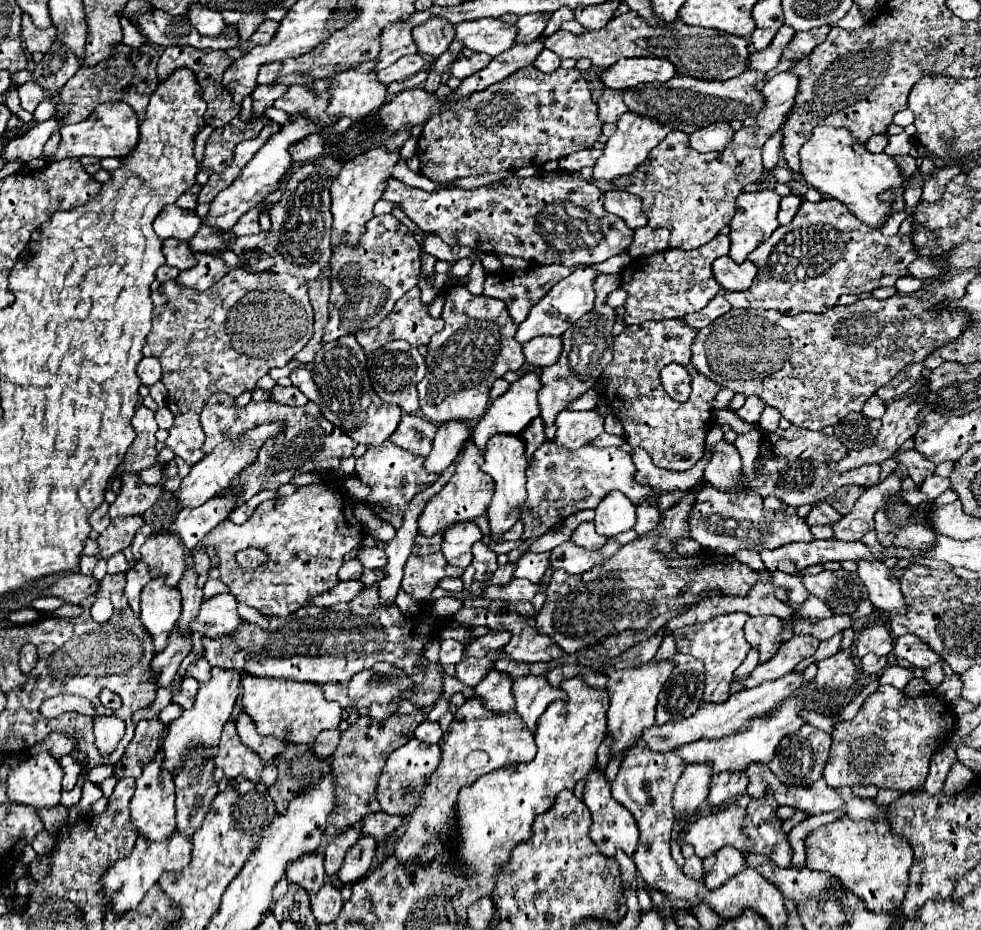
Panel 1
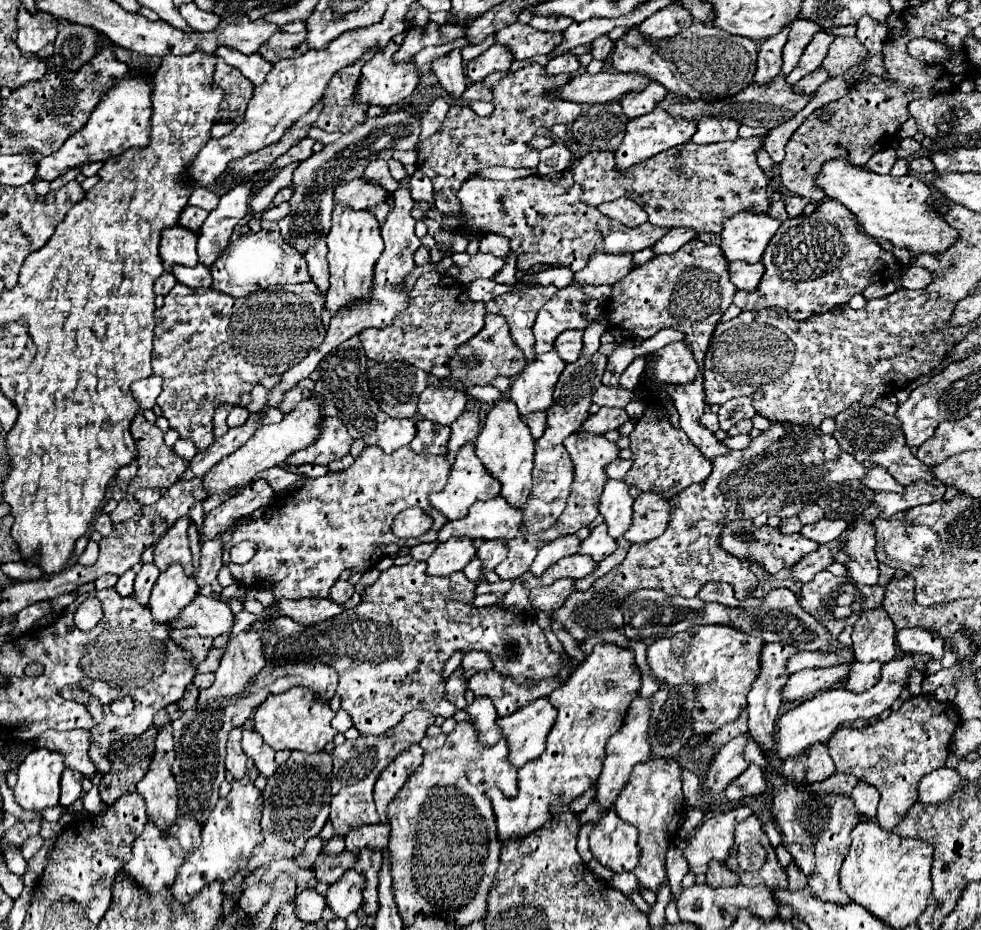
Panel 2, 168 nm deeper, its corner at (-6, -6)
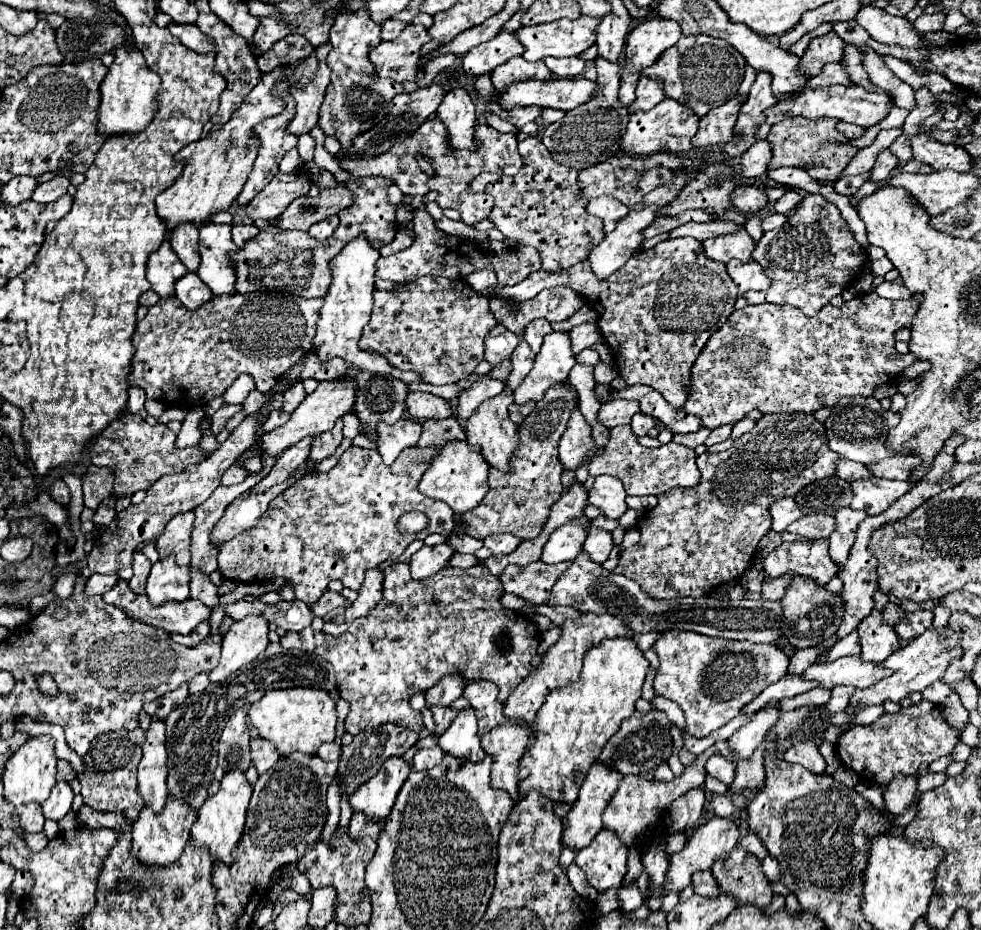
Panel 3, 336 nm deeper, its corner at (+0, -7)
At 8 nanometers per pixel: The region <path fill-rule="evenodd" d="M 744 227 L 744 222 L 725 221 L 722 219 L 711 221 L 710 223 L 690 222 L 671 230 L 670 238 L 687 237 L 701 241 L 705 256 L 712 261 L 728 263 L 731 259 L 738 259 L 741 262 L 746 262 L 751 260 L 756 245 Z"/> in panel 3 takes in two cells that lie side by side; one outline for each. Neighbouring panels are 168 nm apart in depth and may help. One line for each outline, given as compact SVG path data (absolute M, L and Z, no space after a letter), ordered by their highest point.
M722 219L711 221L710 223L690 222L671 230L670 238L687 237L703 242L705 239L733 234L744 227L744 222L725 221Z
M744 228L733 234L705 239L702 244L705 256L721 263L728 263L731 259L738 259L741 262L749 261L756 247Z

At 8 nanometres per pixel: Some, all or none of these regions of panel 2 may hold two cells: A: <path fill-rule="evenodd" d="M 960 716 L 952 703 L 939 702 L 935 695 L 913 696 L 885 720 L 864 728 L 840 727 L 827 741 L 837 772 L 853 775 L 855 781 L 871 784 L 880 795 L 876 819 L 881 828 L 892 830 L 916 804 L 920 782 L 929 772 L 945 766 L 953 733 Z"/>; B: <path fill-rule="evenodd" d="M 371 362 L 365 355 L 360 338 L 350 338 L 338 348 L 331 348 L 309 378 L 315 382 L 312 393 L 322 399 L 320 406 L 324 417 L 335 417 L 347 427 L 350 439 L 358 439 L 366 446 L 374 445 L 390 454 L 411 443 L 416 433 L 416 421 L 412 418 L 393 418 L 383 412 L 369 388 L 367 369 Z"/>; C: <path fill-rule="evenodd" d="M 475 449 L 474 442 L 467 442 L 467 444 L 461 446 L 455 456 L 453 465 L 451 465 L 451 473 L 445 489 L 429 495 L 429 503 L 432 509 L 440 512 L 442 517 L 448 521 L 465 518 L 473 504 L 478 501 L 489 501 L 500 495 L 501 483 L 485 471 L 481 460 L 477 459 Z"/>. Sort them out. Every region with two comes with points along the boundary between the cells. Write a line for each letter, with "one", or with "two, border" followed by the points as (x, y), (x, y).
A: one
B: one
C: one

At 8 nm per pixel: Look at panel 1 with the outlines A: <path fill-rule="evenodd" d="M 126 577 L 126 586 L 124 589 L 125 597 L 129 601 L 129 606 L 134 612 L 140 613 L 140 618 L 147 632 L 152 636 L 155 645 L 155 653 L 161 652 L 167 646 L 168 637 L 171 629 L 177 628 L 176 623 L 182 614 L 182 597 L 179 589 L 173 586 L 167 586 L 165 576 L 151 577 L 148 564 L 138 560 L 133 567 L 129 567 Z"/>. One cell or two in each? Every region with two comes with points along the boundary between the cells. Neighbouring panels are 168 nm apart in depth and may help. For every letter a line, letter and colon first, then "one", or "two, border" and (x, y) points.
A: two, border (151, 577), (139, 594), (140, 612)

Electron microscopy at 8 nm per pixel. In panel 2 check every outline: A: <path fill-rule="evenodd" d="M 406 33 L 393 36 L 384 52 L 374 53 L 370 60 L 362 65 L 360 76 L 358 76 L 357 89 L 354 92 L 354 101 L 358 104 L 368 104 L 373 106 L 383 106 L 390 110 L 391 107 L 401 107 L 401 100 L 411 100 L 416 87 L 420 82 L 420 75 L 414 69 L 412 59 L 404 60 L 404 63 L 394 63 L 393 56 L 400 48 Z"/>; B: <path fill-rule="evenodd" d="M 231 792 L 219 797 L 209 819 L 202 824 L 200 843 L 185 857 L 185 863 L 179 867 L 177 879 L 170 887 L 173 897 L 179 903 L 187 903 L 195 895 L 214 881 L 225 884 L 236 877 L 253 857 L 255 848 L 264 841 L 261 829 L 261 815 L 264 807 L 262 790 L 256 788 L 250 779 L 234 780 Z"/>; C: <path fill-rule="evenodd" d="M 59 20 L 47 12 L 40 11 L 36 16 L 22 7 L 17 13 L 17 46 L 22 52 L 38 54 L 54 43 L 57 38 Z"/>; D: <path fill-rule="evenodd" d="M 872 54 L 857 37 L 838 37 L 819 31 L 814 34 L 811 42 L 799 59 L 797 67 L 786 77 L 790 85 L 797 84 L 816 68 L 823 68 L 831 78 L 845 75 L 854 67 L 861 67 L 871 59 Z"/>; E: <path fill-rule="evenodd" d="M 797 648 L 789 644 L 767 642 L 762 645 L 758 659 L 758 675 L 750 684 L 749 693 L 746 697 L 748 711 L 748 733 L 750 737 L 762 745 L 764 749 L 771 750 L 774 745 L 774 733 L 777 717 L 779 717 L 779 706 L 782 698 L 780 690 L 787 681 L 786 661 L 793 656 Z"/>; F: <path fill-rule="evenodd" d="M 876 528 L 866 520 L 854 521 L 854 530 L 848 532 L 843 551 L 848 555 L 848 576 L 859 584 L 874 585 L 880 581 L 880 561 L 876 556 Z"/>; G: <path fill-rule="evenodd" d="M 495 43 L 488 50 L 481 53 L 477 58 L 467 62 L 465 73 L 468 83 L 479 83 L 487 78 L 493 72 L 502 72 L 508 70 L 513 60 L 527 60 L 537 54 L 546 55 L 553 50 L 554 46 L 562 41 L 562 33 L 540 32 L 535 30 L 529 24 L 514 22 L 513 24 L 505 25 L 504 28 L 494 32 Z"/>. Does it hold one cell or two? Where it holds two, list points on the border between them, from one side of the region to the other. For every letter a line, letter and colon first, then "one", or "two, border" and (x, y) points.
A: one
B: one
C: one
D: two, border (835, 37), (829, 44), (827, 53), (822, 59), (820, 66)
E: one
F: one
G: two, border (494, 44), (498, 43), (505, 47), (513, 59)

